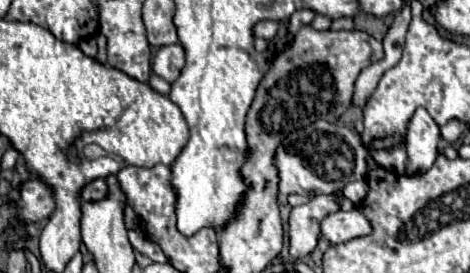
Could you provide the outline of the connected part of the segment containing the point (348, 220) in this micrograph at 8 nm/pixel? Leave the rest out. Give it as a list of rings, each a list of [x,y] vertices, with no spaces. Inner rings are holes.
[[[357,207],[351,211],[335,211],[321,221],[321,239],[327,239],[333,245],[345,243],[353,237],[369,235],[369,231],[369,221]]]

